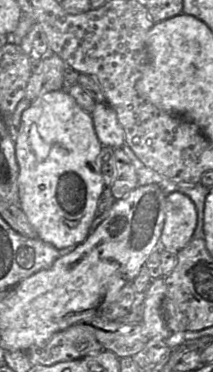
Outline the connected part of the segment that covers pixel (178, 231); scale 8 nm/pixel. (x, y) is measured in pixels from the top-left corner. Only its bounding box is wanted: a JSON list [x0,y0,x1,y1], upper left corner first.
[160,191,197,253]

